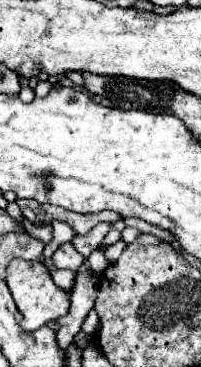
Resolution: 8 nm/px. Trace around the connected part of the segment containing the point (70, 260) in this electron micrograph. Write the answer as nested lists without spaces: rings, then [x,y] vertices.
[[[71,242],[67,244],[61,244],[55,254],[53,254],[53,262],[57,268],[67,268],[67,270],[73,270],[77,272],[79,266],[85,262],[85,258],[75,250],[75,246]]]

